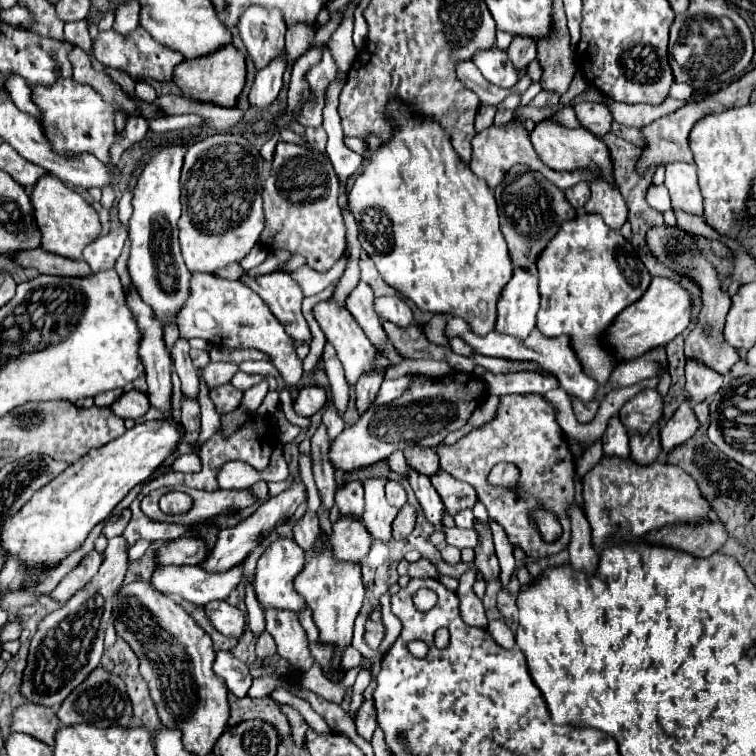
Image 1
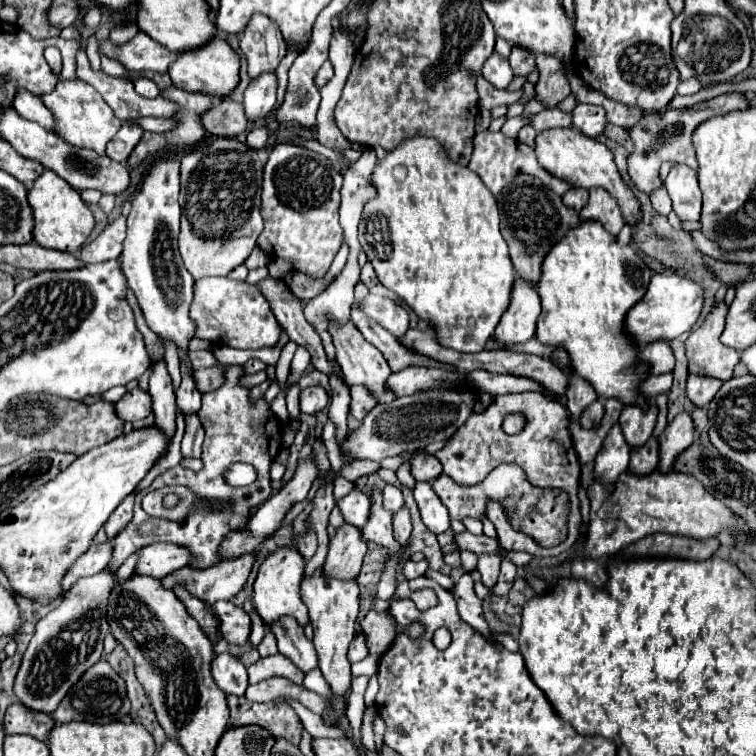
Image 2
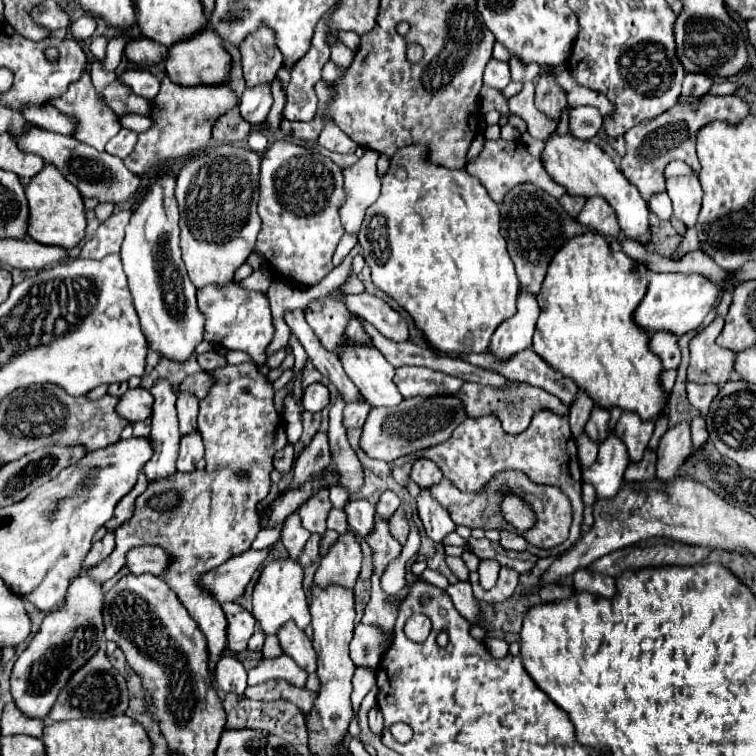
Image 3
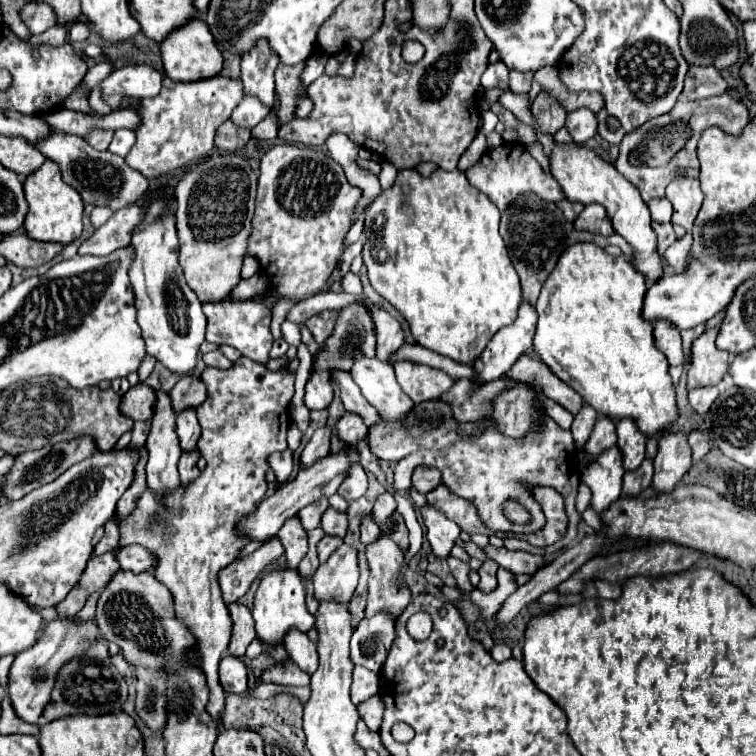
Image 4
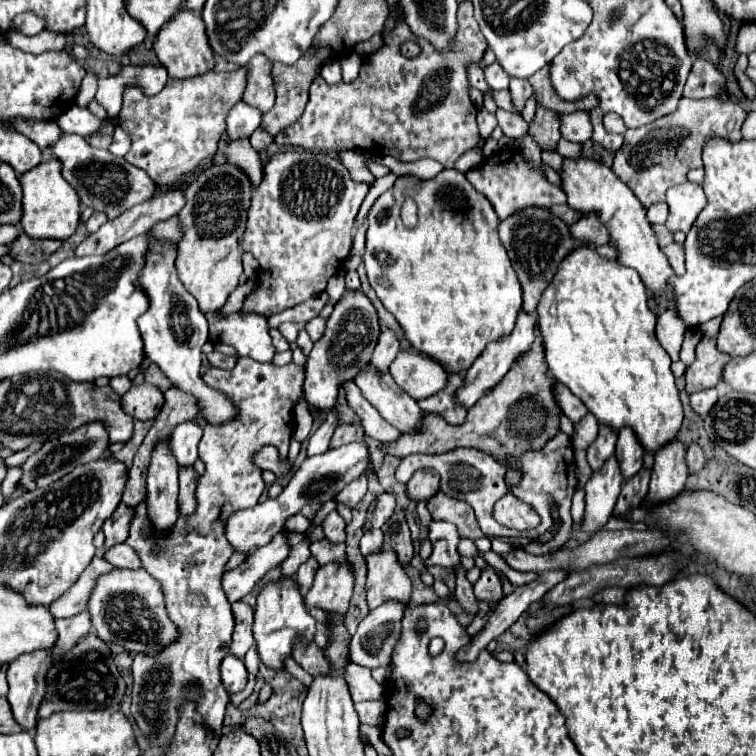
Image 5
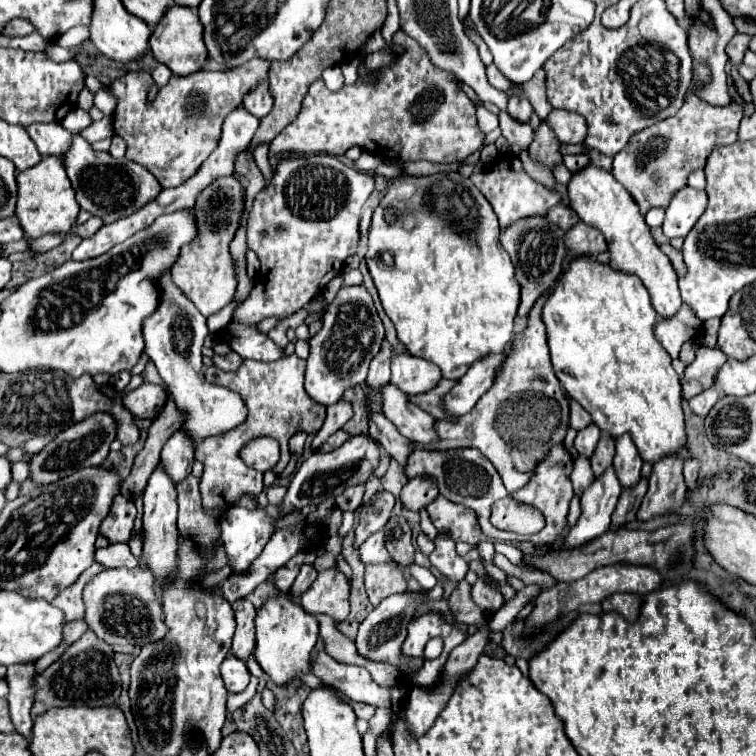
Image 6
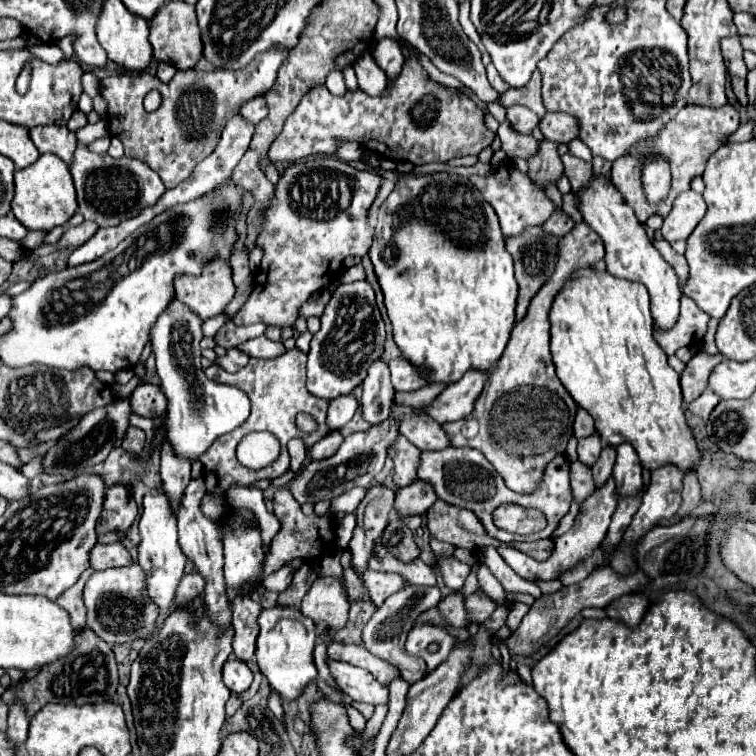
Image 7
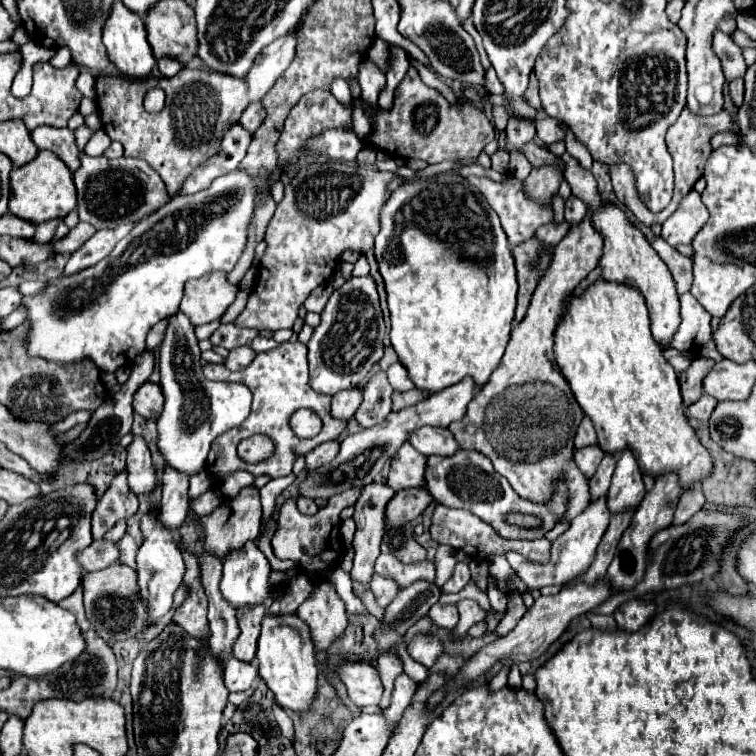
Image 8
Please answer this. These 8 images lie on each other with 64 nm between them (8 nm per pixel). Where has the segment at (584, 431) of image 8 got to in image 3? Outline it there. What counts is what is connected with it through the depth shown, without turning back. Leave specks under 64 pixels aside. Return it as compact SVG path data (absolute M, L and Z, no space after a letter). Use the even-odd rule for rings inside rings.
M420 340L420 344L422 346L428 346L434 354L438 354L438 356L450 356L450 358L462 358L462 360L466 360L466 362L470 362L472 366L480 366L480 368L486 368L486 370L492 370L492 372L498 372L498 374L502 374L502 376L506 376L508 380L514 380L514 382L524 382L524 384L530 384L530 386L538 386L538 388L542 388L542 390L546 390L546 392L550 392L550 394L554 394L554 396L558 396L566 406L570 406L572 402L574 402L574 398L576 398L576 392L578 392L578 386L570 380L570 378L566 378L566 376L562 376L558 370L554 370L554 368L550 368L550 364L546 364L546 360L542 360L542 356L538 356L532 348L526 348L526 352L518 352L518 356L510 356L510 360L506 360L506 364L498 364L498 360L494 360L494 356L490 356L490 350L486 350L486 352L482 352L482 354L466 354L466 356L458 356L458 354L448 354L448 352L440 352L438 348L434 348L430 342L426 342L426 340Z

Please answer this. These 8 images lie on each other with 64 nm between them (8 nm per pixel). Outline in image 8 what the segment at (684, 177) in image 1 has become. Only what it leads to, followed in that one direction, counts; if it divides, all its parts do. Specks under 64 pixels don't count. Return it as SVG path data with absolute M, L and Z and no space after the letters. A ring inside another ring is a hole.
M690 190L686 194L676 212L662 224L662 238L670 244L690 244L690 240L696 236L696 232L704 226L708 220L708 208L700 200L700 194L696 190Z

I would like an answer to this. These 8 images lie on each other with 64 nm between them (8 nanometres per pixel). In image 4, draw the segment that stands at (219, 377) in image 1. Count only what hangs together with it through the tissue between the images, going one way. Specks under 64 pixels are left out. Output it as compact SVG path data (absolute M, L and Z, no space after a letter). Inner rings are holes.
M184 376L170 390L170 396L176 412L184 410L186 406L200 406L206 400L206 384L202 384L198 376Z

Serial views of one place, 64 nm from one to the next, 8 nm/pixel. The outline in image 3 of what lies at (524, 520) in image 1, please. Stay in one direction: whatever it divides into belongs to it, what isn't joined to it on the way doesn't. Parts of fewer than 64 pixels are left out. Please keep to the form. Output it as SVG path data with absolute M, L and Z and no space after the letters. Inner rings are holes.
M538 410L532 416L530 426L518 436L506 434L500 428L500 420L494 414L482 418L466 418L444 444L430 448L428 452L424 452L422 458L434 460L444 472L444 478L448 478L462 492L480 492L480 486L492 480L500 470L510 468L510 470L522 470L536 484L558 486L568 494L568 498L572 498L574 512L572 512L570 538L564 544L550 550L540 550L536 546L530 546L530 542L526 542L520 534L502 534L500 544L506 550L528 550L538 558L546 558L546 556L560 556L562 552L568 552L578 542L580 524L582 524L582 506L580 506L582 468L576 456L576 442L568 426L568 416L560 416L550 410Z

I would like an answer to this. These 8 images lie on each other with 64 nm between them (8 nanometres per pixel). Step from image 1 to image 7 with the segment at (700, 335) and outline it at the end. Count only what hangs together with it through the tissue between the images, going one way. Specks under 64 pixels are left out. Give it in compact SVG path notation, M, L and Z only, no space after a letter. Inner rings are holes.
M698 352L684 368L680 374L680 386L682 386L682 396L684 402L696 400L706 388L708 388L708 376L724 360L722 354L708 354L708 352Z

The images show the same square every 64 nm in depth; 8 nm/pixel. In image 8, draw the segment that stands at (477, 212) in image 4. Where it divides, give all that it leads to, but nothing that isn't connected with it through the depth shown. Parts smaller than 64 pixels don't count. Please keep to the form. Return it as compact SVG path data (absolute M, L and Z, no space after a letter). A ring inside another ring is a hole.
M452 172L436 174L430 180L410 180L410 182L400 184L390 194L388 202L382 208L380 232L374 240L374 256L376 256L376 262L378 262L380 274L384 278L386 294L388 294L388 310L390 310L390 320L392 320L390 340L392 340L392 346L394 346L400 362L408 368L408 374L410 374L412 382L416 384L416 388L426 390L426 392L438 392L442 388L458 384L464 376L472 376L478 386L484 386L488 382L490 374L494 372L494 368L498 368L498 364L504 356L504 350L506 350L506 344L508 344L508 338L510 338L510 330L512 330L516 294L518 294L514 258L510 254L508 240L506 240L506 234L500 226L498 214L490 208L490 204L486 204L486 198L466 178L462 178L460 174L452 174Z

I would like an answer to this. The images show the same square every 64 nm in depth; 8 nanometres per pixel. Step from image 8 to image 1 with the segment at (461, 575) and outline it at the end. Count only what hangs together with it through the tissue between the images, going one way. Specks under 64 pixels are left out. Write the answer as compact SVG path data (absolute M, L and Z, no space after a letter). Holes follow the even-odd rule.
M408 468L408 482L426 514L426 518L440 530L442 524L442 512L444 512L444 504L438 496L438 492L434 490L434 486L430 484L430 478L428 476L422 476L420 472L414 472L412 468Z

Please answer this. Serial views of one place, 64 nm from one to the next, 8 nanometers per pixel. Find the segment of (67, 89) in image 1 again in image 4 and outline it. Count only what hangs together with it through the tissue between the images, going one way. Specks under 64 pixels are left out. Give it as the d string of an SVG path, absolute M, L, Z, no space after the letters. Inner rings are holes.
M80 82L80 86L74 88L74 92L62 102L62 108L84 112L84 114L94 114L94 110L88 104L88 96L90 96L90 90L84 86L84 82ZM94 128L94 130L90 130L90 132L84 136L84 140L86 140L90 146L94 146L96 150L106 150L108 144L110 144L110 140L112 140L112 136L114 136L112 130Z

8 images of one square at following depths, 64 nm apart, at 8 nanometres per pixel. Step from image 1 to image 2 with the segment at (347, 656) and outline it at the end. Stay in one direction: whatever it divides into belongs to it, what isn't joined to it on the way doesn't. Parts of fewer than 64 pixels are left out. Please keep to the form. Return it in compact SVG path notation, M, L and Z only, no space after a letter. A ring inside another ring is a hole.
M364 633L354 638L348 650L348 659L351 664L362 660L369 655L368 647L366 646L366 637ZM356 642L356 644L354 644Z

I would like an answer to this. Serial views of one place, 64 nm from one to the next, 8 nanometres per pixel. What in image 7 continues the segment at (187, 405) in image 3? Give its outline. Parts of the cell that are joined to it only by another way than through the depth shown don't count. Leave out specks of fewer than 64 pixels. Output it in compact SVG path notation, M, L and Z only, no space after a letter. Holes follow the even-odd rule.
M162 444L160 458L162 458L162 468L160 468L162 484L164 484L166 494L170 496L172 510L178 512L182 492L184 492L186 484L190 482L190 460L178 460L178 456L174 456L174 448L170 448L170 444Z

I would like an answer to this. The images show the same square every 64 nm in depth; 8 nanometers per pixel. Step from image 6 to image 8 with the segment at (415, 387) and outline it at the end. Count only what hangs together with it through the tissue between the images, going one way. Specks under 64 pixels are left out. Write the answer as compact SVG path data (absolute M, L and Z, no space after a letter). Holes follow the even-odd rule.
M394 362L388 368L388 380L390 380L390 384L392 384L392 388L396 392L406 392L406 390L412 390L414 388L414 382L410 380L406 368L400 362Z

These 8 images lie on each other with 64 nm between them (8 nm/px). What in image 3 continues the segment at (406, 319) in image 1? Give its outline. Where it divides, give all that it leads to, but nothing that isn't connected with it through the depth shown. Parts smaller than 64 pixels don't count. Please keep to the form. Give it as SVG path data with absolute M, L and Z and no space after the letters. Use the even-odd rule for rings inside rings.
M364 292L364 294L348 294L342 300L346 300L346 306L350 312L356 312L366 322L374 324L386 338L392 338L396 342L408 340L408 324L406 320L384 300Z

